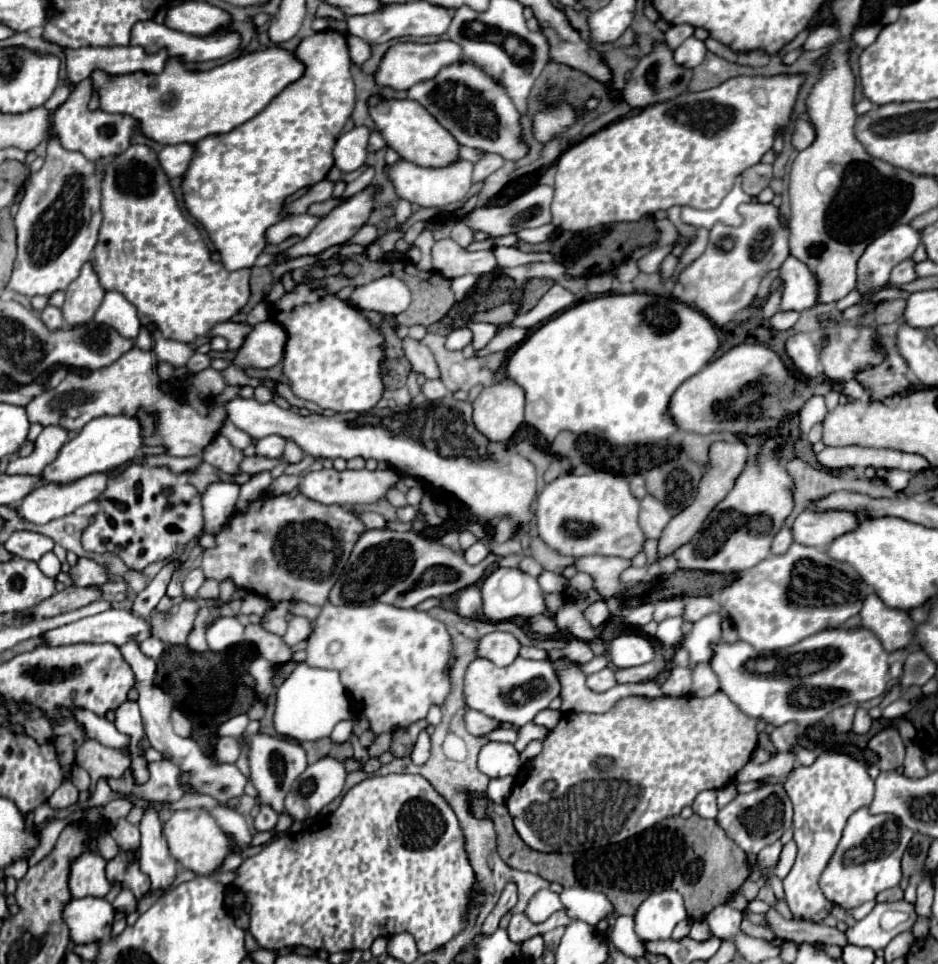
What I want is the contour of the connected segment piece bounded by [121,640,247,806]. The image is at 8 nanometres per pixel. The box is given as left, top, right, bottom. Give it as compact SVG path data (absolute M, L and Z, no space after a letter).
M127 642L125 646L121 646L121 654L123 658L129 662L131 670L135 672L137 678L137 692L139 692L139 710L141 710L141 718L143 718L143 728L145 734L149 738L149 744L161 752L167 760L171 760L173 764L177 764L177 768L181 770L181 774L189 774L189 782L185 786L191 786L195 790L195 794L207 794L211 798L215 798L221 806L227 806L229 800L241 798L245 794L245 784L247 778L241 774L241 770L235 764L227 764L227 762L219 762L213 756L205 756L205 752L201 752L201 748L197 746L197 742L193 742L191 738L181 738L173 732L173 724L171 724L171 710L173 710L173 696L169 692L165 692L163 688L153 684L153 676L157 670L155 660L143 656L137 648L137 642Z

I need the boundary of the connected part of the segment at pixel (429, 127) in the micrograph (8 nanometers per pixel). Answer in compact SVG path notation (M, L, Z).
M371 96L367 100L369 114L381 132L381 136L387 140L387 146L393 148L401 158L425 166L425 168L437 168L437 166L447 166L449 162L459 160L459 144L457 140L441 126L437 120L417 102L413 100L395 100L395 98L381 98L381 96Z

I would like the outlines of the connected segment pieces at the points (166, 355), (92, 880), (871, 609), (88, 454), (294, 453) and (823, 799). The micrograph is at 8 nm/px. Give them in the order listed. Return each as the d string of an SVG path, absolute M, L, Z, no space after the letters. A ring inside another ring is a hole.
M163 336L155 338L155 348L153 348L155 356L159 362L167 362L173 368L181 368L187 364L187 360L191 358L193 350L189 348L189 344L177 342L177 340L167 340Z
M85 852L73 864L71 864L71 878L69 878L69 888L73 898L107 896L107 892L113 888L113 882L105 876L105 864L107 864L105 858Z
M875 594L865 598L865 604L859 612L861 626L869 628L883 644L887 652L905 648L913 638L913 620L905 610L887 608Z
M101 416L91 420L75 438L67 440L59 450L57 458L45 466L41 472L41 482L45 484L69 484L81 480L89 474L111 472L133 460L137 450L143 446L143 430L137 418L129 416Z
M285 440L285 450L283 450L283 456L281 456L287 464L297 464L305 458L305 452L293 442L293 440Z
M821 752L821 756L815 760L815 764L797 766L787 776L783 786L787 790L787 796L793 802L793 810L795 810L793 840L799 846L797 860L795 860L791 872L787 874L787 878L783 880L787 904L795 916L819 922L821 918L825 918L829 914L827 910L833 904L821 894L817 878L829 864L831 854L841 840L841 832L845 828L847 818L855 810L871 804L875 786L873 786L871 776L867 774L865 762L857 762L851 756L837 754L837 752Z

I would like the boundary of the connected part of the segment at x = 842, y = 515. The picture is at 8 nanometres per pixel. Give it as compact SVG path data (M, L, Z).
M801 512L793 522L793 540L813 548L829 546L837 536L853 530L861 520L851 512Z

